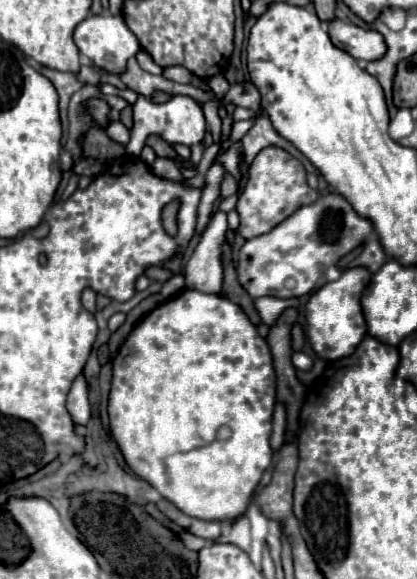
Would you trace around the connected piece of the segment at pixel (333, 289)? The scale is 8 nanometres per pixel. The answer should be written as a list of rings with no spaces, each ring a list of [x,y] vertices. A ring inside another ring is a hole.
[[[351,268],[341,274],[339,280],[325,284],[317,290],[305,306],[307,318],[307,336],[313,352],[323,360],[341,360],[355,352],[355,346],[365,338],[367,324],[361,310],[361,294],[365,284],[371,280],[371,272],[367,268]]]

